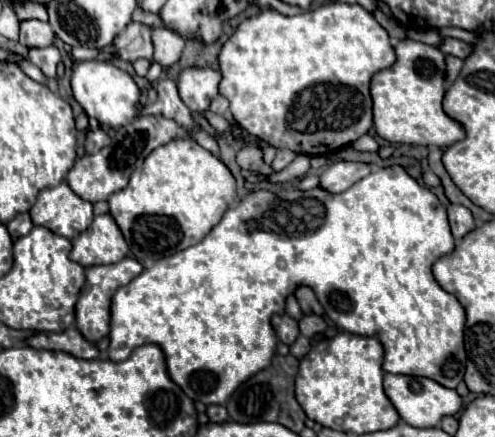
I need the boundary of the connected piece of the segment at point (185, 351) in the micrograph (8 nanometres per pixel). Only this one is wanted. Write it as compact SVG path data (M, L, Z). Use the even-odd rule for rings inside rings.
M402 166L378 168L378 170L370 172L366 178L358 180L356 184L352 184L348 190L344 190L340 194L330 194L320 186L312 188L310 192L282 188L282 204L280 204L280 198L276 194L272 194L270 190L254 190L254 192L248 192L236 206L232 206L224 214L220 224L216 224L212 228L212 232L202 242L198 242L198 244L194 244L194 246L190 246L182 252L176 252L172 256L160 258L152 268L144 270L128 286L118 288L118 292L112 298L112 322L110 322L110 348L108 348L108 354L110 354L110 360L126 360L136 346L142 346L146 342L158 344L158 346L162 346L162 350L166 354L170 378L186 392L186 396L190 396L192 400L202 402L206 406L208 404L226 404L228 396L242 382L246 382L250 376L254 376L256 372L264 370L270 364L270 360L274 356L274 350L276 350L276 344L278 344L278 336L276 336L276 330L272 326L272 316L274 314L284 314L286 298L292 296L298 286L310 286L314 290L316 298L320 300L320 304L324 306L328 318L338 328L342 328L346 332L352 332L352 334L360 334L360 336L376 336L382 342L382 346L384 346L383 370L390 372L390 374L426 376L426 378L438 380L446 388L456 388L458 382L464 378L464 368L466 368L466 349L464 347L466 314L464 314L462 304L456 300L456 296L444 292L432 276L434 260L438 260L440 256L450 254L452 250L454 250L454 238L450 234L450 226L448 226L444 206L440 204L440 200L426 186L418 184ZM266 212L272 212L272 228L268 228L268 230L262 226L262 218L264 218Z

